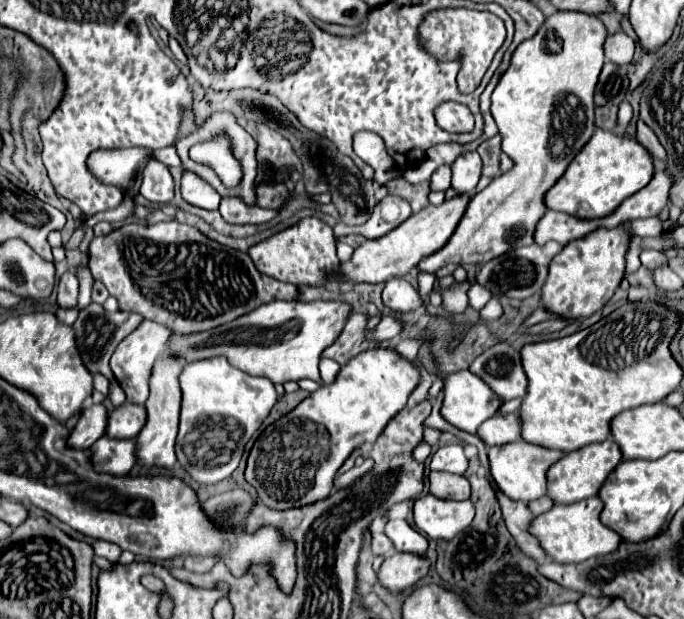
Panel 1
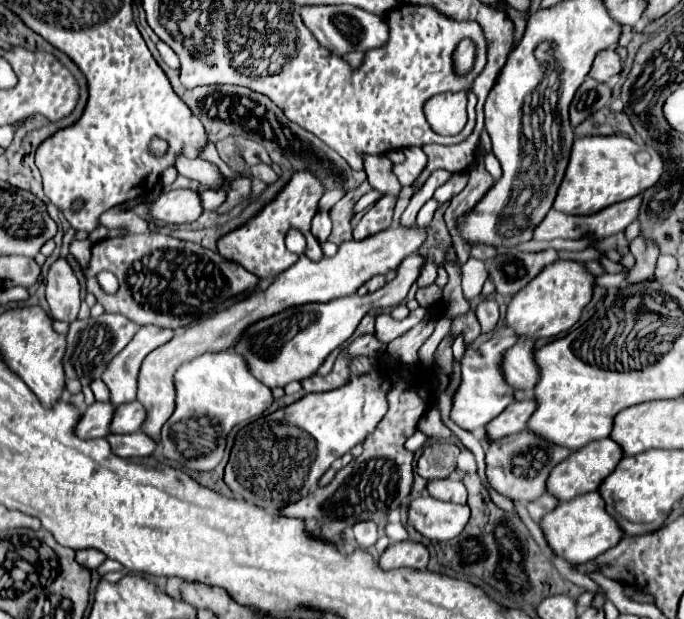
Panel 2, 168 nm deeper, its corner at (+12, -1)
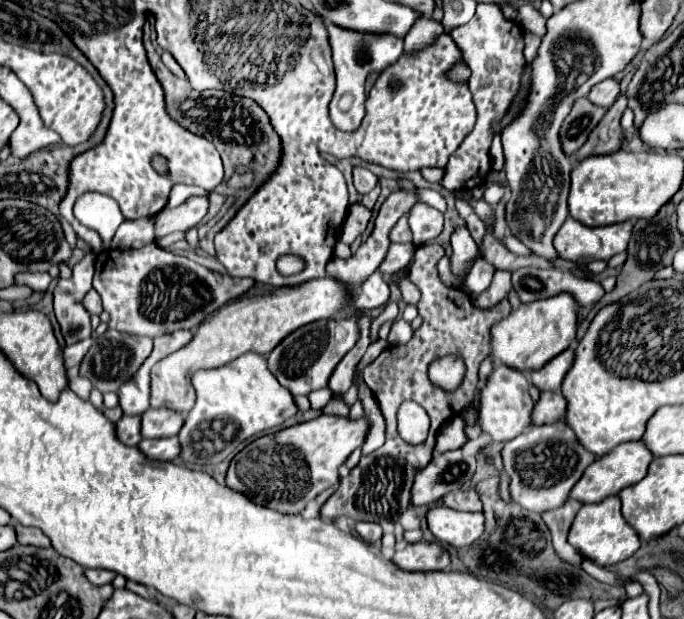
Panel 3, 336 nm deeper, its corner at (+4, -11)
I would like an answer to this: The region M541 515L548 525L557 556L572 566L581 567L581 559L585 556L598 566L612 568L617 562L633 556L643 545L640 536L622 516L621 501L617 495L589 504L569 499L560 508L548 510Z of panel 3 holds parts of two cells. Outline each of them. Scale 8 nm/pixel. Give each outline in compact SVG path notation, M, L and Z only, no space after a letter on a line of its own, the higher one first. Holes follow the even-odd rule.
M617 495L609 496L600 502L583 504L572 521L567 539L580 555L607 568L630 558L643 545L640 536L622 516L621 501Z
M569 499L560 508L541 513L542 520L548 525L552 545L557 556L564 560L564 563L576 565L576 567L581 567L583 556L569 544L567 536L572 521L582 506L583 503L580 501Z

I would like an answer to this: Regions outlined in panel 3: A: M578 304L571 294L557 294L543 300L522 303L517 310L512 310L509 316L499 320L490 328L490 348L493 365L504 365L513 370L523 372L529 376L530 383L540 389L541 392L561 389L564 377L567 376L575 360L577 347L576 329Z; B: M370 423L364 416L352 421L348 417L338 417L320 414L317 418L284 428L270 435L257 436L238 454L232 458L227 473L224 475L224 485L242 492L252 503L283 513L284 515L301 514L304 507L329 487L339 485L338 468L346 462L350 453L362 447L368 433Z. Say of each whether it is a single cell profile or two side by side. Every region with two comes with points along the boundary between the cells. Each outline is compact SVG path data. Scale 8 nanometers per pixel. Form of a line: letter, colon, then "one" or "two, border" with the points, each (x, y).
A: two, border (575, 340), (552, 357), (529, 376)
B: one

